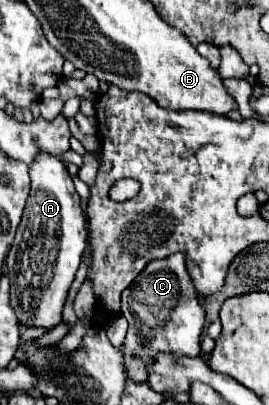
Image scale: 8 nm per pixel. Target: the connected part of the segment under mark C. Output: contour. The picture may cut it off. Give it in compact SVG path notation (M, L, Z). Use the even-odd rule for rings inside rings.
M182 254L154 260L150 266L146 266L146 270L142 270L132 286L122 292L122 316L128 320L128 332L120 352L124 356L124 370L132 382L146 382L146 366L154 362L160 352L174 356L200 354L204 310L200 306L194 284L186 274Z

